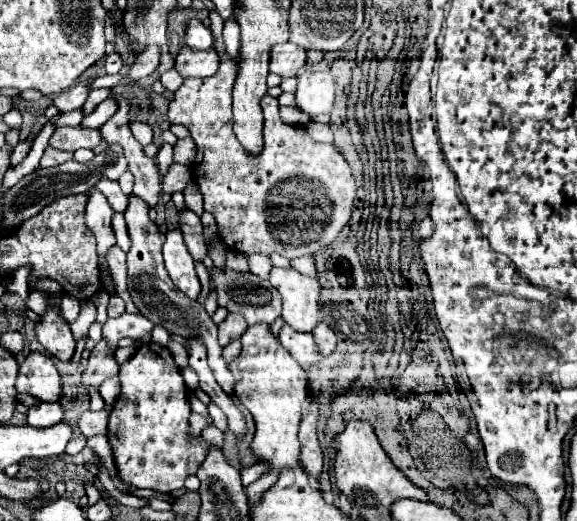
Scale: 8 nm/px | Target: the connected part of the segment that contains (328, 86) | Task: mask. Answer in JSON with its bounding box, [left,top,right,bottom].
[296,70,334,114]

